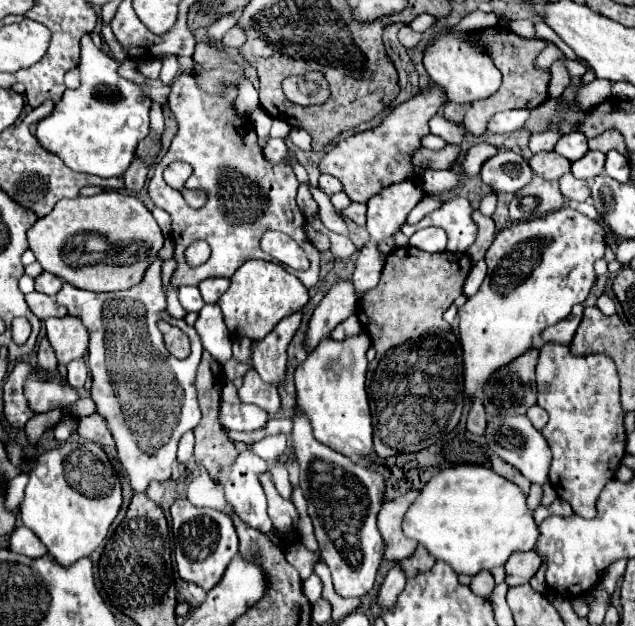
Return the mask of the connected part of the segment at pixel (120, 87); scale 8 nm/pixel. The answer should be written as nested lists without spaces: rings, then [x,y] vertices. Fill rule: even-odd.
[[[84,34],[80,41],[80,88],[66,90],[52,114],[40,120],[36,138],[44,148],[56,152],[64,164],[76,172],[96,174],[102,178],[122,176],[134,158],[138,140],[148,134],[150,98],[136,84],[118,76],[118,62],[102,54]]]

